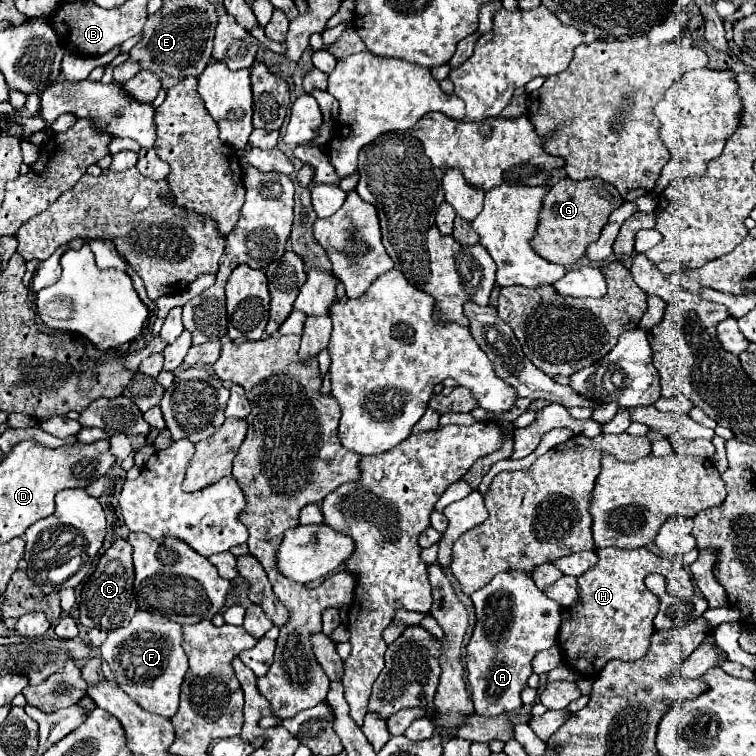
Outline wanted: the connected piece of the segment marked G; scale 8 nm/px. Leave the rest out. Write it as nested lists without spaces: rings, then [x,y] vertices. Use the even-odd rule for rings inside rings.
[[[559,179],[549,187],[549,193],[543,199],[543,207],[539,211],[539,223],[535,231],[535,239],[531,239],[531,247],[543,259],[559,265],[573,265],[585,255],[585,247],[595,241],[601,229],[607,223],[611,211],[623,205],[623,197],[611,183],[603,179]]]

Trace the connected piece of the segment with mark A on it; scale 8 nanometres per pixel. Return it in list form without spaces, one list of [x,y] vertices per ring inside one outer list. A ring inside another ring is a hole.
[[[505,571],[497,573],[483,589],[471,595],[471,601],[477,611],[477,623],[473,635],[467,643],[467,681],[473,693],[475,713],[485,717],[495,717],[507,711],[513,711],[523,705],[521,691],[527,687],[527,679],[533,673],[531,661],[541,649],[549,649],[557,645],[559,637],[559,623],[561,623],[561,605],[549,599],[543,591],[539,591],[529,575],[519,571]]]

